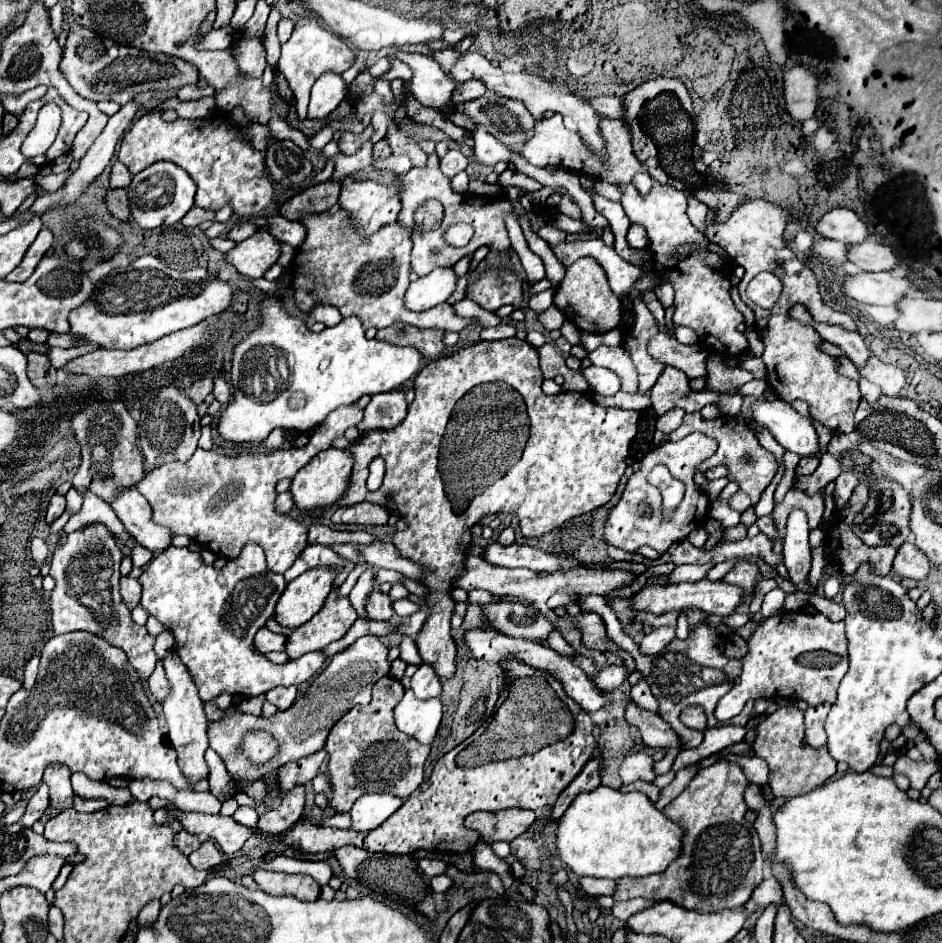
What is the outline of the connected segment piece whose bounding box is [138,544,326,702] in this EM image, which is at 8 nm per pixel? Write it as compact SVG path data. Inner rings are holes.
M246 544L238 560L228 560L222 570L216 570L214 566L204 564L202 556L198 552L192 552L190 548L170 546L160 556L152 558L150 566L144 570L144 574L138 580L142 584L142 602L140 602L142 608L146 608L150 615L162 622L166 630L174 634L174 652L190 670L190 676L194 684L198 686L200 698L204 702L218 698L222 692L248 698L248 696L266 694L268 690L276 686L302 684L310 680L326 662L326 656L322 652L308 652L306 656L300 656L298 660L278 666L278 664L272 664L264 654L260 654L254 648L256 632L272 616L274 604L278 602L280 594L286 588L284 576L270 572L266 568L266 558L258 544Z

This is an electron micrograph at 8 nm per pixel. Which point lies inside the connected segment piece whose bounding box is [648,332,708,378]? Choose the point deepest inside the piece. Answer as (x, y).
(666, 349)

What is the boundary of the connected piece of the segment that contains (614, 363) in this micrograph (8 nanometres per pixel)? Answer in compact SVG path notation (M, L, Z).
M601 345L589 353L588 358L592 365L604 366L604 368L612 370L614 374L618 374L618 378L622 380L620 390L634 394L634 392L638 392L638 372L627 352L619 348Z

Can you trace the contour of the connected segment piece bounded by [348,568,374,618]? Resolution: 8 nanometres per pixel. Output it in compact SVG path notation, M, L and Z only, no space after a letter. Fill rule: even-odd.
M368 568L368 570L362 572L362 576L358 578L356 586L352 588L352 592L350 592L350 596L348 596L350 602L352 602L352 606L354 606L354 610L356 610L358 616L362 616L362 618L366 618L364 606L366 606L366 600L368 600L368 594L370 594L372 586L374 586L374 568Z

